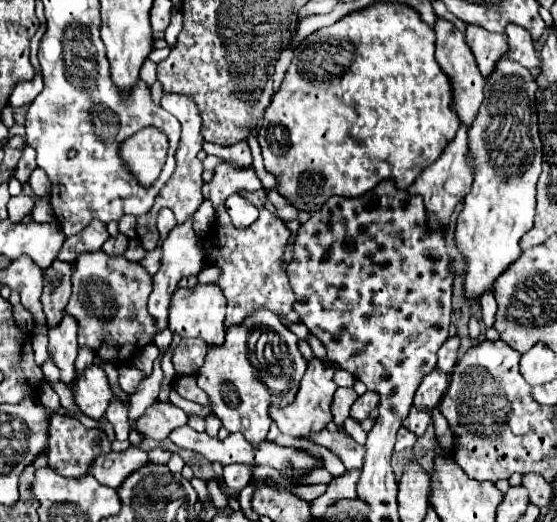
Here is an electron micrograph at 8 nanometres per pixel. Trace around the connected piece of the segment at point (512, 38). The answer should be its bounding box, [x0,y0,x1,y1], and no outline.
[506,25,540,69]

